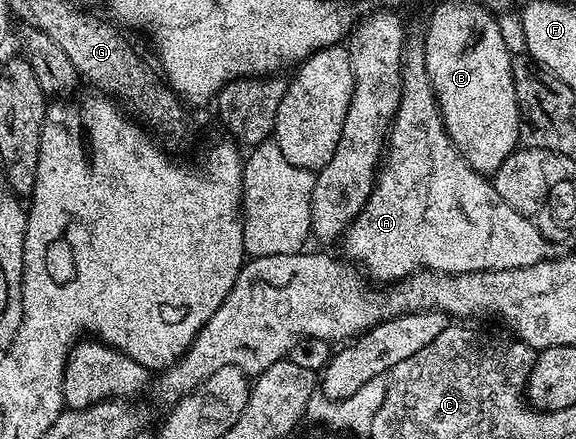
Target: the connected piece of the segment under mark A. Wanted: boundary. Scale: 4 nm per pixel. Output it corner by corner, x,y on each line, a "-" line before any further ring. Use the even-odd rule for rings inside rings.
410,33
407,34
405,39
402,61
402,96
400,97
398,112
394,114
394,121
390,125
390,133
384,148
384,162
381,164
374,188
364,205
364,209
351,221
350,228
346,230
345,235
340,240
340,246
346,250
347,256
345,255
345,258
347,260
355,259
355,261
350,261
357,264
367,276
370,274
374,279
383,279
381,282
386,285
397,283
399,279
407,279
410,275
418,274
419,271
437,271
440,275
467,275
472,271
507,271
508,269
536,265
537,263
543,263
545,259
555,258
555,244
546,239
544,233
540,233
540,229
536,229
536,225
532,225
532,221
528,221
520,213
516,213
516,209
512,209
512,205
508,205
508,201
504,201
504,197
500,197
500,193
496,193
493,182
487,176
481,175
476,169
472,169
472,165
468,165
468,161
464,161
464,157
448,137
442,114
438,108
438,98
434,95
428,77
426,49
421,34
414,35
414,33

